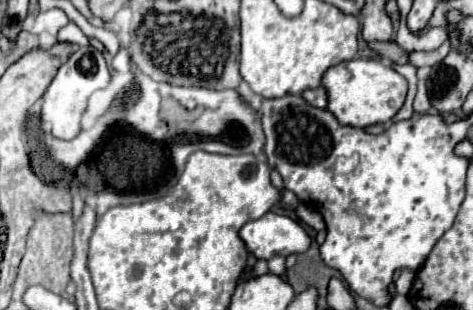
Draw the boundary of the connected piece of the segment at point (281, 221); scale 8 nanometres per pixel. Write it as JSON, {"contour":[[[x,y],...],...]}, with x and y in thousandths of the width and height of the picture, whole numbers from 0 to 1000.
{"contour":[[[569,684],[522,716],[505,755],[522,787],[522,806],[556,839],[636,819],[658,794],[658,768],[645,735],[628,710],[590,684]]]}

